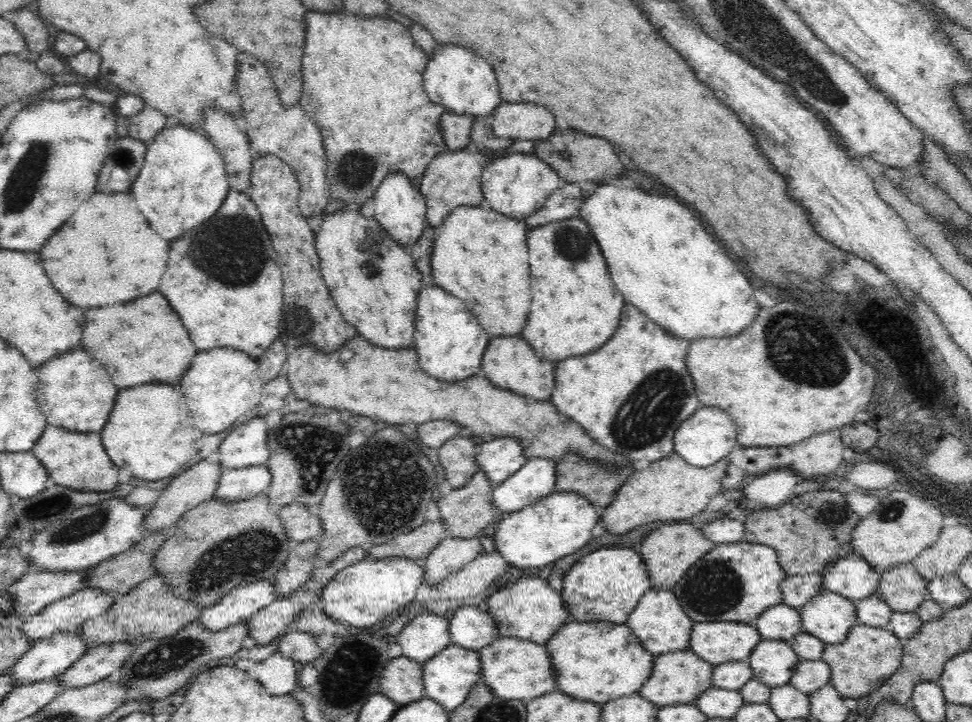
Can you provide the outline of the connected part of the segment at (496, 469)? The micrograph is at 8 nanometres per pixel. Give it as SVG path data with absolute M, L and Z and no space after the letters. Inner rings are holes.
M510 436L494 437L478 447L477 462L491 484L500 485L510 479L527 462L520 439Z

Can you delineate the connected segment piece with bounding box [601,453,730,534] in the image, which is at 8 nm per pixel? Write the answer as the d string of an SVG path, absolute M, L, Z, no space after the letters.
M671 453L665 458L653 461L646 470L634 472L619 491L614 494L610 506L602 509L601 522L606 526L607 534L608 532L610 534L612 532L614 534L626 534L628 530L632 530L636 526L642 526L652 522L661 521L662 524L666 524L691 519L696 515L700 515L706 509L706 506L708 506L708 501L720 494L720 488L722 488L727 478L728 466L730 466L728 457L708 467L694 467L688 464L677 453Z

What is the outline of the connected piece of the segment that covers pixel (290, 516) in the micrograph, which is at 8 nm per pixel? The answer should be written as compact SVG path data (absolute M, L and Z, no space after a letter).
M293 502L278 512L282 525L286 529L286 537L292 545L305 540L318 539L322 533L322 520L314 516L306 504Z

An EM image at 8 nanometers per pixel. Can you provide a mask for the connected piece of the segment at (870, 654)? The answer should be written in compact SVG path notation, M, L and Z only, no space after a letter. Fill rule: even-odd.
M856 623L839 643L825 643L821 659L830 665L829 683L844 697L870 695L901 665L903 641L885 628Z

